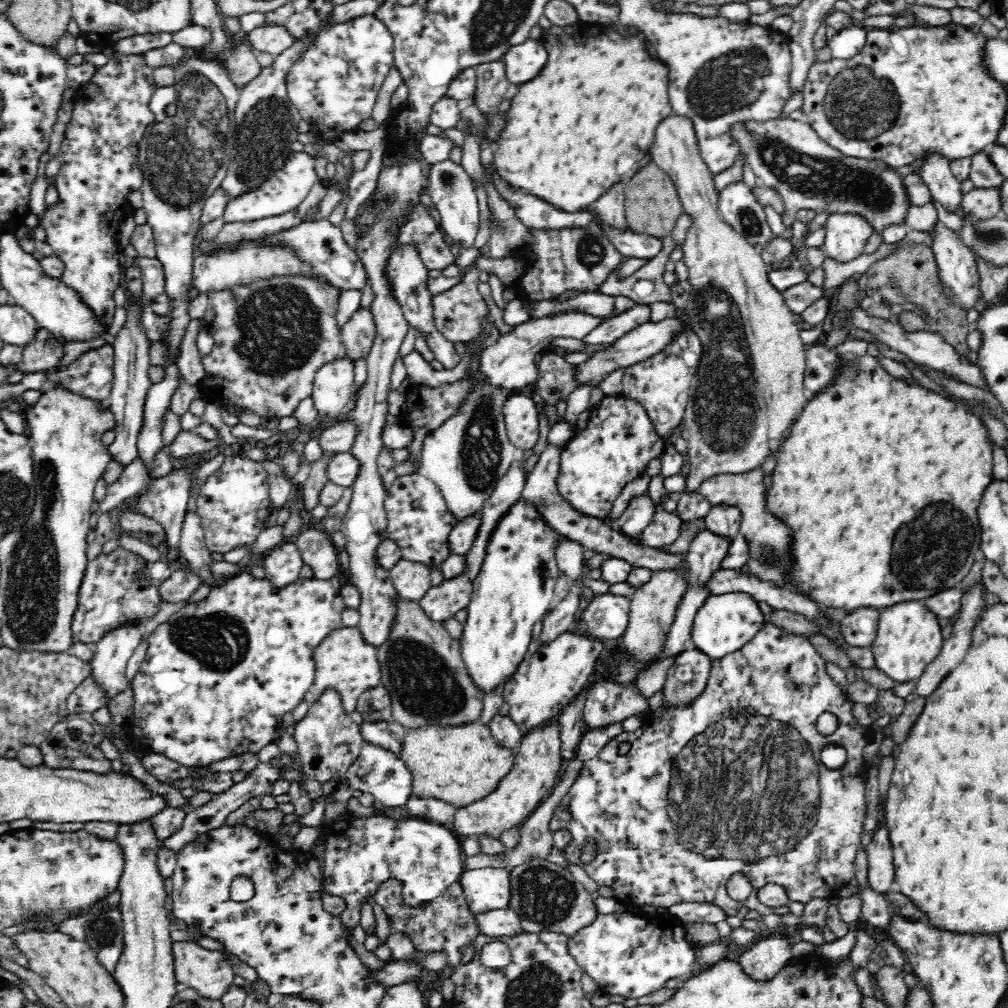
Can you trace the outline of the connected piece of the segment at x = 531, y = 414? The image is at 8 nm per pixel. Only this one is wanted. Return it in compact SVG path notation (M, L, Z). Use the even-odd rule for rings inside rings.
M519 391L506 394L502 403L507 437L519 449L532 449L538 442L538 417L532 397Z

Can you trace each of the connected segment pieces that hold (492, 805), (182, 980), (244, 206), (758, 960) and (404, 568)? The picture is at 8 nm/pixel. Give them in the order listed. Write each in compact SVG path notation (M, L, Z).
M552 722L542 729L529 733L512 758L514 762L508 774L498 782L498 786L486 798L477 799L456 814L454 824L450 825L456 834L476 836L478 833L484 833L498 837L504 830L520 826L532 815L559 781L566 762L561 723Z
M193 940L172 941L175 974L180 987L194 987L208 997L222 997L235 974L220 951L206 950Z
M292 152L286 159L284 166L274 172L270 180L266 180L258 190L244 194L240 198L230 200L226 206L223 217L228 222L250 222L270 216L281 216L295 210L306 200L314 182L319 178L316 175L315 157L303 152Z
M790 935L770 936L738 958L739 967L754 982L770 982L790 959L790 948L793 940Z
M402 558L389 568L389 577L396 592L418 602L430 588L430 571L431 567L422 561Z

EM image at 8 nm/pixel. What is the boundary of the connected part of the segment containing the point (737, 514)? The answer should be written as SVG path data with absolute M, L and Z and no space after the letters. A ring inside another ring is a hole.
M726 504L715 505L703 519L705 530L727 542L734 540L740 534L743 521L741 510Z

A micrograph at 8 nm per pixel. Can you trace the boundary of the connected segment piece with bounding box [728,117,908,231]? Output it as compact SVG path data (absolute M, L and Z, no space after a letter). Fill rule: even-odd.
M738 119L728 127L729 135L737 142L739 154L745 164L750 167L756 178L762 183L776 187L782 192L786 202L786 212L794 216L802 209L827 210L832 213L864 213L869 222L873 222L875 231L882 230L890 224L902 224L904 213L908 210L906 193L901 188L901 177L893 171L879 168L875 161L852 158L824 142L810 123L802 123L796 119Z

